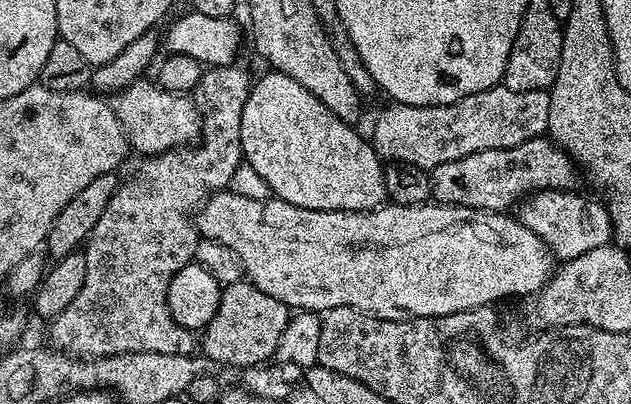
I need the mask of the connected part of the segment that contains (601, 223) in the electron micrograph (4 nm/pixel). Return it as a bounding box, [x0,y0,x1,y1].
[515,189,613,262]

